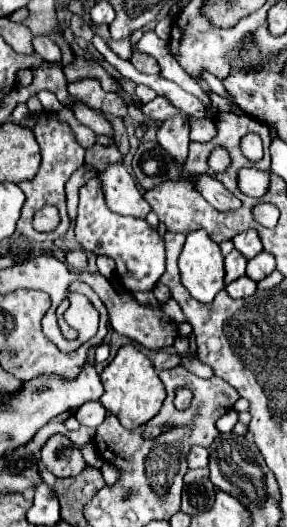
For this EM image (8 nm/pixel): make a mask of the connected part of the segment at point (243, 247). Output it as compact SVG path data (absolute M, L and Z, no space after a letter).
M248 230L248 232L242 232L242 234L234 236L234 238L232 238L232 242L234 242L236 250L238 250L240 254L244 254L244 258L248 258L248 260L250 260L250 258L254 258L256 254L260 254L260 252L264 250L256 230Z

